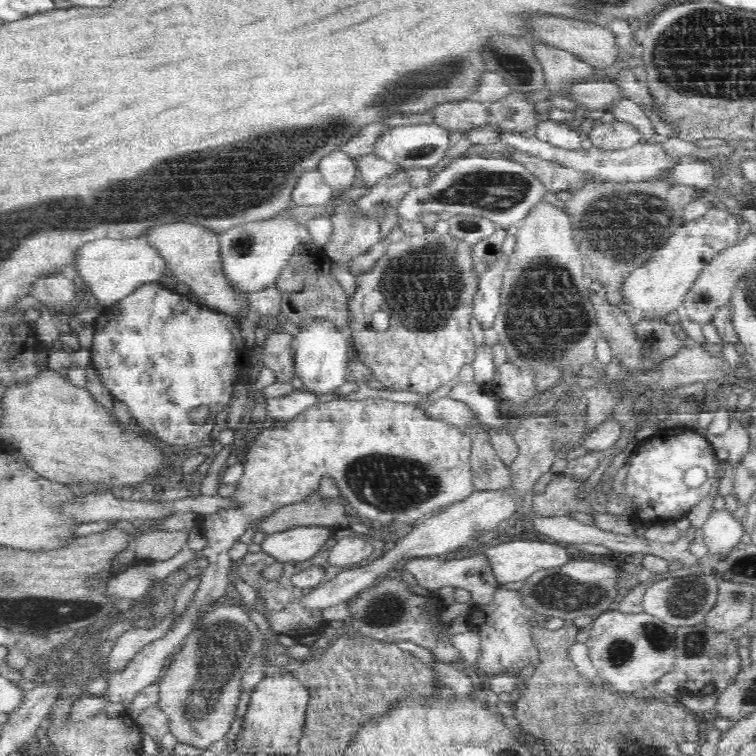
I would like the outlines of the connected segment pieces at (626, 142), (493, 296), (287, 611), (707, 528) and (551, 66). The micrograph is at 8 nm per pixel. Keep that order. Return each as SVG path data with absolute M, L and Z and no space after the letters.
M614 118L613 122L596 122L589 138L602 148L628 148L638 143L641 132L631 123Z
M496 254L492 266L482 274L480 292L474 298L474 320L480 324L482 330L492 328L494 318L500 308L500 288L502 288L502 274L508 270L511 256Z
M344 525L342 527L338 526L334 534L332 534L332 536L320 547L320 550L312 556L312 558L306 560L286 560L286 562L283 562L283 560L278 560L275 556L272 556L265 550L252 552L252 554L246 553L246 556L244 555L244 560L250 560L250 564L252 564L252 560L254 560L254 562L257 562L258 567L266 566L266 564L274 564L275 562L284 563L284 574L278 580L252 580L252 585L260 590L267 605L270 607L271 614L274 617L271 629L274 630L274 632L277 634L286 634L286 636L291 636L300 641L301 638L312 636L312 634L318 634L326 628L326 625L330 621L322 616L322 610L324 608L312 608L311 606L303 604L303 598L308 596L312 591L315 591L318 588L318 585L314 587L300 588L291 581L291 576L294 576L294 574L296 574L297 571L302 570L302 568L312 566L312 564L328 564L330 551L336 546L336 543L341 538L346 538L348 536L354 537L355 534L356 532L351 529L349 525Z
M725 509L712 512L697 534L702 536L708 555L726 556L738 546L744 534L744 522L739 522Z
M538 42L534 50L544 67L547 86L555 95L566 95L580 81L592 80L601 74L589 62L558 46Z

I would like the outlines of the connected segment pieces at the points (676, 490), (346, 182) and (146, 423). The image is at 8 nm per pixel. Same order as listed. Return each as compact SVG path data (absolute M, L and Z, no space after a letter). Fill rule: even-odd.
M681 426L658 430L654 435L639 442L628 459L630 467L625 483L619 488L608 490L608 499L616 495L628 495L635 500L635 511L631 519L635 522L657 523L662 525L666 520L678 520L699 502L709 496L716 480L716 455L709 439L699 435L690 428ZM693 466L701 466L707 472L707 480L695 488L688 487L683 476Z
M340 150L322 158L318 169L333 190L346 191L353 186L356 167L354 158Z
M160 282L140 284L132 293L105 307L100 316L116 324L118 340L112 340L112 356L106 356L106 362L96 369L104 372L100 374L103 384L114 399L129 407L137 424L166 443L189 447L216 432L216 414L230 401L230 393L242 369L252 366L252 353L246 350L238 319L194 303ZM202 405L211 408L212 415L204 424L196 424L188 412Z

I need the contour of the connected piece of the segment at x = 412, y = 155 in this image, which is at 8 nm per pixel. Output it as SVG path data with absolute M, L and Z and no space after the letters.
M436 122L432 124L411 124L408 126L391 127L380 138L374 154L392 162L399 162L405 168L419 169L431 167L439 163L451 149L451 132Z

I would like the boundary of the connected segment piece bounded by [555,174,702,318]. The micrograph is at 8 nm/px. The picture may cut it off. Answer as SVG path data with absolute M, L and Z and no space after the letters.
M589 175L582 176L582 184L570 186L555 194L563 212L570 218L573 228L573 238L580 251L586 257L584 273L589 281L600 283L606 291L608 302L622 313L641 318L641 310L633 308L626 302L626 280L662 247L662 244L672 235L676 227L685 224L683 211L696 198L702 197L694 186L683 182L673 182L668 178L650 179L640 182L600 181Z

